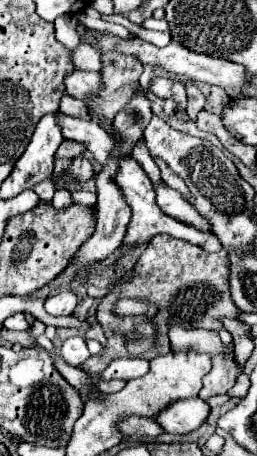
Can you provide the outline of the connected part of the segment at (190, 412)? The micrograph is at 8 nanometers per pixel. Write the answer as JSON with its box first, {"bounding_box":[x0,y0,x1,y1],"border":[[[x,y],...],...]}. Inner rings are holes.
{"bounding_box":[156,398,210,434],"border":[[[200,398],[178,400],[156,416],[156,422],[170,434],[188,434],[200,428],[210,414],[210,406]]]}

